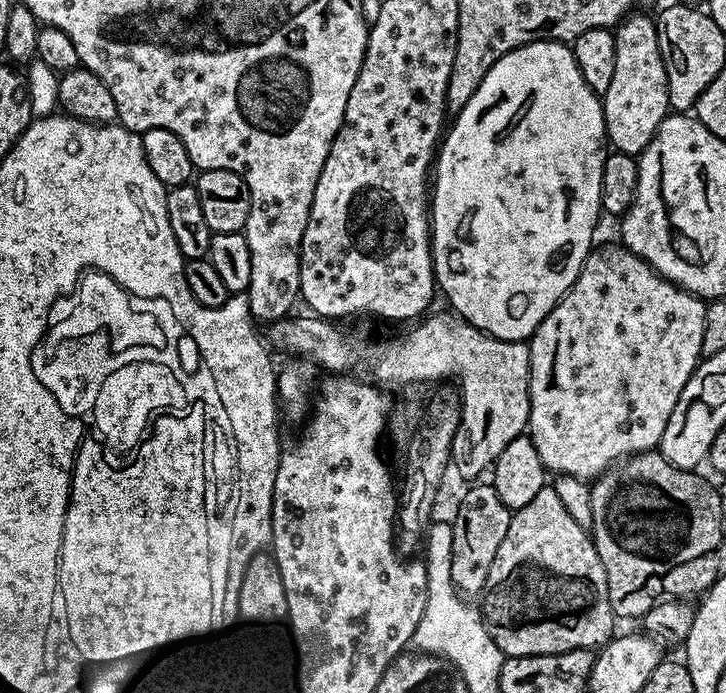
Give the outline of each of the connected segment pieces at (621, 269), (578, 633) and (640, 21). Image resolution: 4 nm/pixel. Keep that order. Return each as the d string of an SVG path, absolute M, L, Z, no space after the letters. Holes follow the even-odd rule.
M623 243L604 244L593 247L589 252L578 278L573 282L571 290L550 310L544 321L530 337L528 371L528 393L530 394L530 414L528 415L527 435L532 437L534 450L538 450L538 458L549 473L561 472L564 476L577 476L580 480L591 481L605 473L617 462L635 456L638 452L651 452L659 445L667 419L678 402L686 382L692 371L702 359L702 338L704 337L705 301L692 295L685 288L667 280L655 268L651 268L641 256L635 256Z
M552 486L538 490L526 506L511 513L511 518L510 530L506 530L506 538L502 538L498 554L494 554L494 566L490 566L486 586L478 600L478 609L490 638L501 648L505 657L556 655L579 648L596 650L607 644L614 632L614 617L608 601L606 570L598 558L596 541L589 529L575 520L566 506L562 506L562 498ZM523 568L545 572L548 576L538 577L536 584L512 584L512 579Z
M629 14L615 25L614 78L602 93L606 140L617 153L639 157L652 141L656 127L669 115L668 79L658 50L656 21L648 14Z

